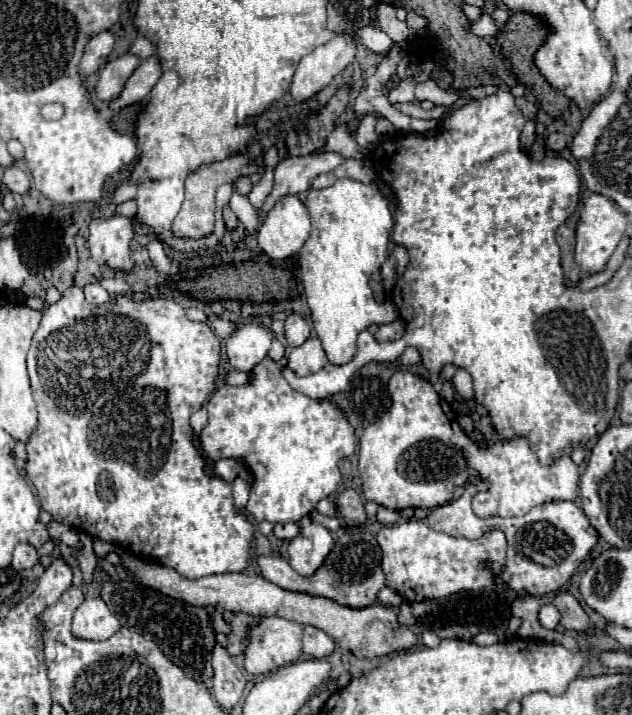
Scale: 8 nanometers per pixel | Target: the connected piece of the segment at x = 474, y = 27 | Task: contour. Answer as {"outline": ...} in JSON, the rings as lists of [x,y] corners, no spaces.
{"outline":[[[483,13],[478,20],[471,22],[471,32],[481,38],[485,36],[495,37],[499,31],[500,27],[494,24],[488,13]]]}

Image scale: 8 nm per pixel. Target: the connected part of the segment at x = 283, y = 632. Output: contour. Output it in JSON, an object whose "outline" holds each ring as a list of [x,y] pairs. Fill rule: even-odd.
{"outline":[[[263,617],[245,649],[245,669],[253,675],[279,669],[301,655],[303,627],[283,617]]]}

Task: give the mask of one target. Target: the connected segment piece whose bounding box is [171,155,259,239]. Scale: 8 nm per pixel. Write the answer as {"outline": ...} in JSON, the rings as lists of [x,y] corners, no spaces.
{"outline":[[[237,155],[237,157],[229,157],[225,161],[219,161],[219,163],[213,163],[213,165],[205,165],[201,169],[197,169],[197,173],[193,173],[187,183],[185,183],[185,201],[183,201],[183,207],[181,211],[177,213],[173,225],[171,225],[171,231],[175,237],[187,237],[187,239],[201,239],[201,237],[207,237],[213,233],[213,227],[215,227],[215,189],[223,183],[233,183],[237,177],[241,175],[251,175],[255,173],[259,167],[243,157],[243,155]]]}

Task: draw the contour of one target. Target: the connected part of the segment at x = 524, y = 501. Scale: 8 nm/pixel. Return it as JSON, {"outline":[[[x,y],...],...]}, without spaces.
{"outline":[[[515,437],[511,441],[499,441],[491,449],[487,449],[481,477],[489,481],[491,487],[485,493],[477,493],[473,499],[473,509],[479,517],[523,515],[535,505],[547,501],[557,501],[557,499],[575,501],[579,487],[579,467],[569,457],[561,457],[553,465],[541,467],[537,455],[529,449],[527,439],[523,437]]]}

